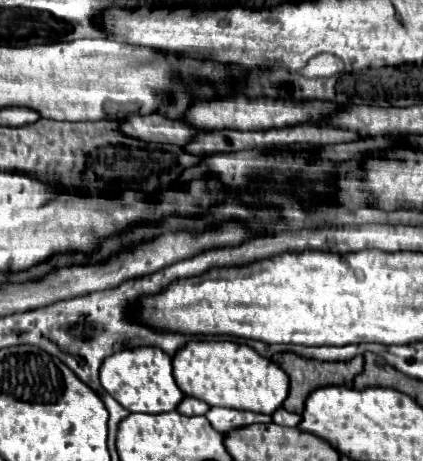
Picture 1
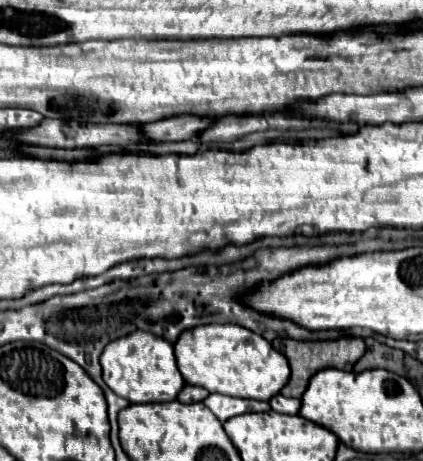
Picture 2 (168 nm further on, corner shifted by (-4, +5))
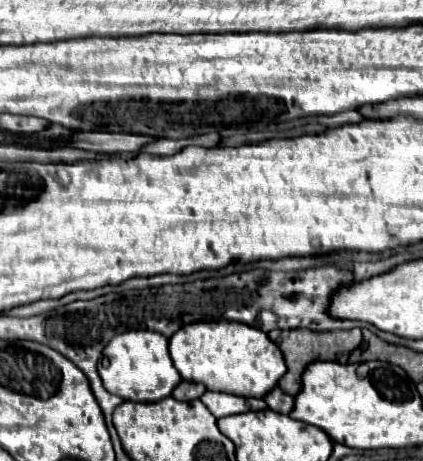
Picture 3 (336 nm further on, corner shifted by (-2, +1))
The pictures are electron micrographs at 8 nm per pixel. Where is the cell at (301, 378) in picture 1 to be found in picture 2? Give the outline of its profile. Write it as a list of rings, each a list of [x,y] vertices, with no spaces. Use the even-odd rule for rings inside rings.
[[[286,338],[282,342],[282,352],[284,356],[288,358],[288,364],[290,364],[290,380],[288,384],[280,390],[280,394],[284,396],[292,396],[292,398],[302,398],[306,386],[308,386],[308,380],[314,372],[318,370],[324,370],[324,368],[344,368],[344,362],[346,362],[346,370],[352,370],[352,366],[356,364],[356,360],[364,354],[364,340],[362,338],[338,338],[338,340],[290,340]]]

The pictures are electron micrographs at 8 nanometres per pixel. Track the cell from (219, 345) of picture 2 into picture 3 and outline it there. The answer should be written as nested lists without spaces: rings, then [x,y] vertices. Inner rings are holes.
[[[192,322],[190,326],[182,326],[182,330],[170,338],[170,356],[184,380],[200,382],[206,386],[206,390],[228,392],[244,398],[264,398],[278,386],[278,380],[286,372],[286,364],[278,346],[260,330],[252,330],[240,322]]]

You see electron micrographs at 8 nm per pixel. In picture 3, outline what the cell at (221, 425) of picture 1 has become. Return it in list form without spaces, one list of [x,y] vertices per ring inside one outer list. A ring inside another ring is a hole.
[[[204,392],[200,400],[216,418],[268,408],[262,398],[234,398],[234,394],[218,394],[218,392],[214,392],[214,394]]]

